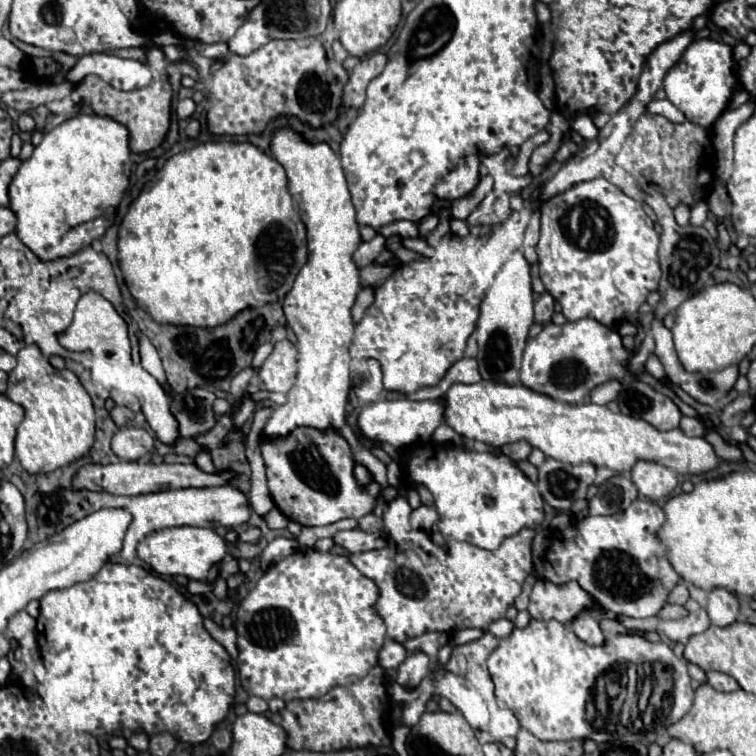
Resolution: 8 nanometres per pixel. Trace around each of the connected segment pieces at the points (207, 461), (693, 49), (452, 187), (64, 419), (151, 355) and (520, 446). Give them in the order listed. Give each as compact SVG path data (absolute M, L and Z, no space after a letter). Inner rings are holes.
M201 451L197 457L195 457L195 465L205 471L205 473L215 473L215 465L211 461L211 455L207 451Z
M711 39L691 41L683 57L671 67L663 83L667 99L685 113L685 119L705 129L713 127L713 123L719 119L731 95L735 93L735 87L737 87L737 65L733 61L733 49Z
M459 165L457 169L453 169L447 177L443 177L437 185L435 185L435 195L439 199L461 199L465 195L469 195L479 183L479 171L477 167L469 167L469 165Z
M27 345L19 351L17 367L9 373L7 397L25 409L25 419L17 427L15 455L27 473L55 471L71 461L77 461L79 457L83 457L91 449L93 437L95 437L95 411L93 411L93 403L91 403L87 391L83 389L83 385L79 383L79 379L73 371L53 369L49 365L49 361L41 355L37 345Z
M139 333L139 343L141 343L141 365L147 373L151 373L159 383L161 387L165 389L165 393L171 393L171 387L167 383L167 377L165 377L165 371L161 367L161 359L157 355L157 349L151 345L151 341Z
M517 441L517 443L507 443L507 445L503 445L501 447L501 451L507 455L507 457L511 457L513 461L523 461L523 459L527 459L529 457L529 453L531 453L531 445L527 445L527 441Z

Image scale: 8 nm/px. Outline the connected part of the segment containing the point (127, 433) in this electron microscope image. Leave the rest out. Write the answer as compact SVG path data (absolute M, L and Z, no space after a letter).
M121 427L111 439L111 449L119 459L137 461L153 449L153 443L155 437L149 431L141 427Z

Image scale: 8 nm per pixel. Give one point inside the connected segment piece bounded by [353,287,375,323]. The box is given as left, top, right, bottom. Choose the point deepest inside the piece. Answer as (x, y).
(365, 297)

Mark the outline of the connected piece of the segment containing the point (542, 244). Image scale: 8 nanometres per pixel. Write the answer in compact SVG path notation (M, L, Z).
M591 179L585 183L577 183L573 185L569 191L553 197L547 205L541 207L541 235L539 235L539 273L541 273L541 281L545 285L545 289L555 297L555 301L561 305L561 313L569 319L569 321L579 321L579 319L595 319L605 327L613 327L623 323L629 315L637 313L639 305L645 303L647 295L651 291L657 289L659 285L659 277L661 277L661 269L659 269L659 259L657 259L657 247L659 247L659 233L653 227L653 221L647 217L647 213L643 211L643 205L631 197L627 197L619 187L615 187L613 183L609 183L607 179Z

